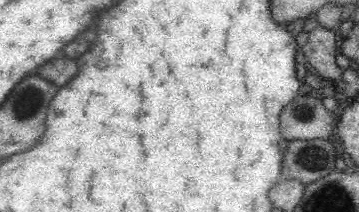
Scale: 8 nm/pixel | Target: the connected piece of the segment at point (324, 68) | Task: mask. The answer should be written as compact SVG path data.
M317 27L308 33L307 44L302 48L302 60L321 79L341 78L343 68L337 65L337 39L333 30Z

